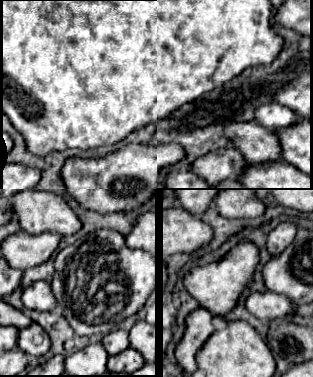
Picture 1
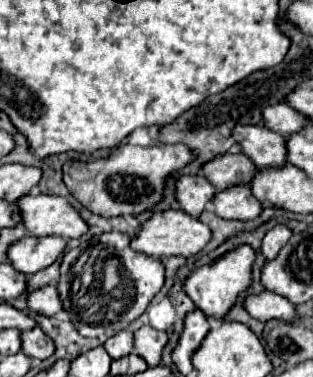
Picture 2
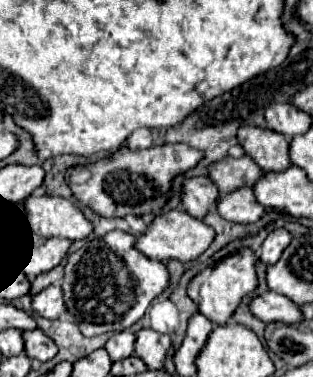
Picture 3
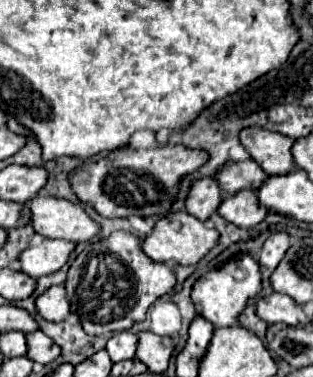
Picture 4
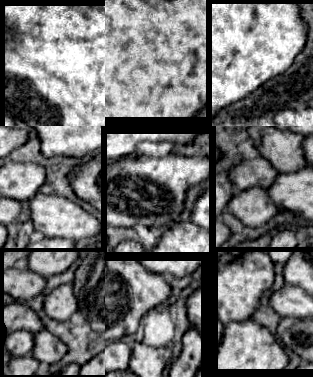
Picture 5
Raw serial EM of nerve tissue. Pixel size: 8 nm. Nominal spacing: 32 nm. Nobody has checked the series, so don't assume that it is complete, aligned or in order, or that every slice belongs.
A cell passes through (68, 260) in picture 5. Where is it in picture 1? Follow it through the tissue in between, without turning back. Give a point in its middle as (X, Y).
(20, 251)

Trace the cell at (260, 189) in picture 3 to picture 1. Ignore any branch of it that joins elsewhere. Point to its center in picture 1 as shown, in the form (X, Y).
(278, 183)

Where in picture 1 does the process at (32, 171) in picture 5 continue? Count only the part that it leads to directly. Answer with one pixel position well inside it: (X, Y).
(10, 181)

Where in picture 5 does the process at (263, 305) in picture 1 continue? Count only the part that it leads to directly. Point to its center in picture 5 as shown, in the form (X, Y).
(292, 302)

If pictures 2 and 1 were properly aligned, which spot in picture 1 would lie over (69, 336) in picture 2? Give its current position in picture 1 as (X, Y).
(67, 334)

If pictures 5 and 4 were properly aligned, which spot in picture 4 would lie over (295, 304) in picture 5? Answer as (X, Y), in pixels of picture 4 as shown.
(286, 312)

